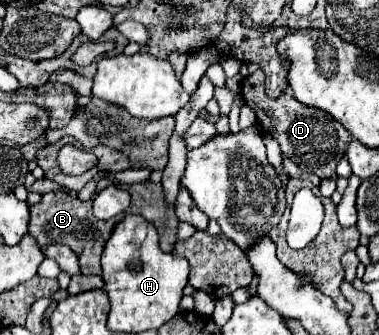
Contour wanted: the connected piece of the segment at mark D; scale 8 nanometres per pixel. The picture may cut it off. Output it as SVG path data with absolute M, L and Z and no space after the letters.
M262 69L246 77L246 81L242 81L242 97L254 109L258 129L270 133L280 143L284 157L290 157L302 171L314 173L320 179L336 177L336 165L344 157L346 147L352 141L352 135L342 127L342 123L330 119L330 115L320 109L298 103L290 93L284 93L278 101L268 101L265 93L265 74Z

